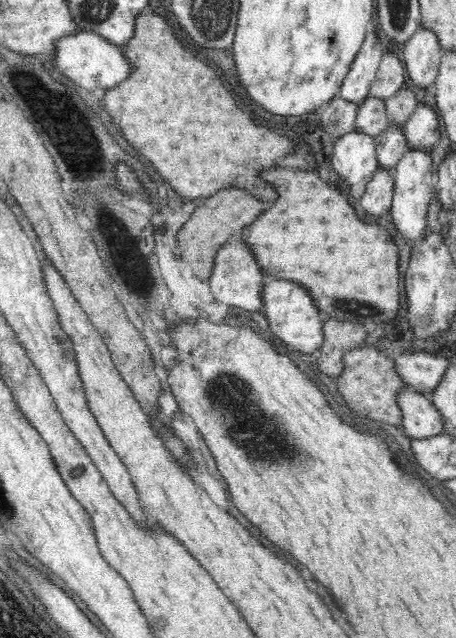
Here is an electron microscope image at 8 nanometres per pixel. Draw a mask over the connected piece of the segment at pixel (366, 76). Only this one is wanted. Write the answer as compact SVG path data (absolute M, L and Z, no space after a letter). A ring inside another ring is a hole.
M369 28L361 49L341 85L340 96L355 102L357 106L365 100L370 94L371 83L377 76L384 54L383 46L380 32L376 28Z

